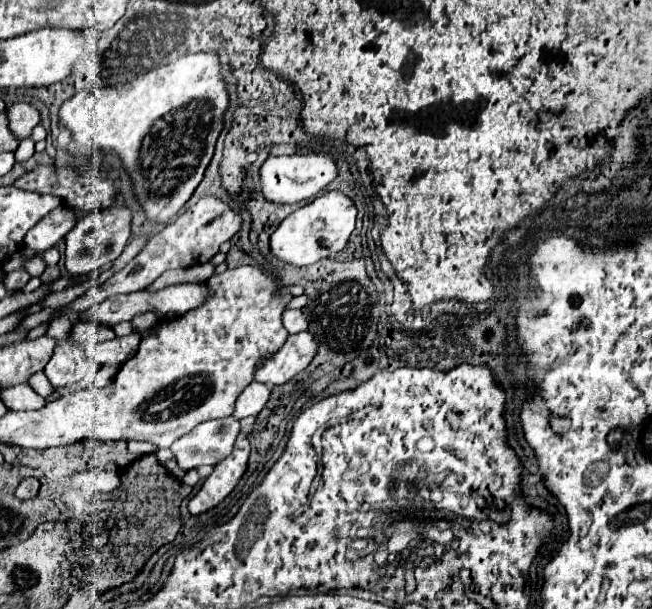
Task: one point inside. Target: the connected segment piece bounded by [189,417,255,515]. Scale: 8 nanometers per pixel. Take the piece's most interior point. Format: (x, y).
(224, 479)

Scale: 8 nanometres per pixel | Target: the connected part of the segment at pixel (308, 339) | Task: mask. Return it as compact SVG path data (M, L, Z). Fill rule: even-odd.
M309 331L289 335L285 345L255 371L255 381L267 385L283 385L301 373L317 355L315 337Z

